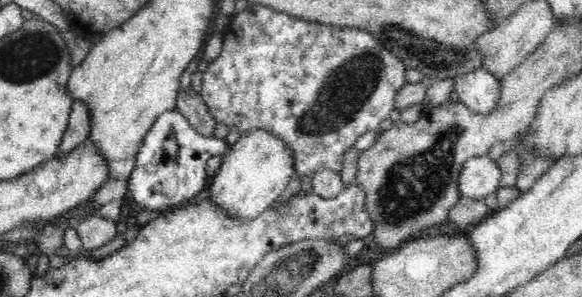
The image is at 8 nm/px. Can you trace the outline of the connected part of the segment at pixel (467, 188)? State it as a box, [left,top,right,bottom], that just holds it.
[458,155,502,200]

